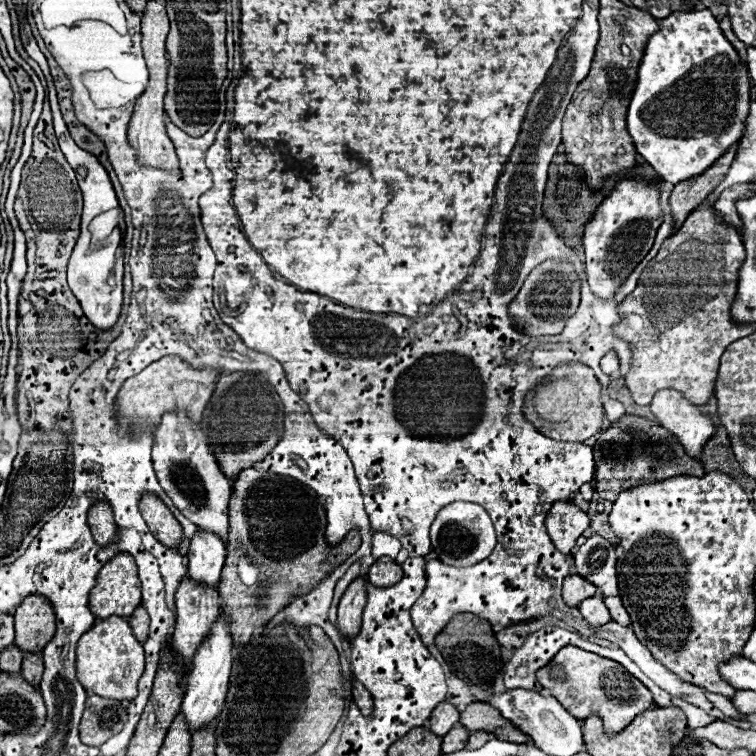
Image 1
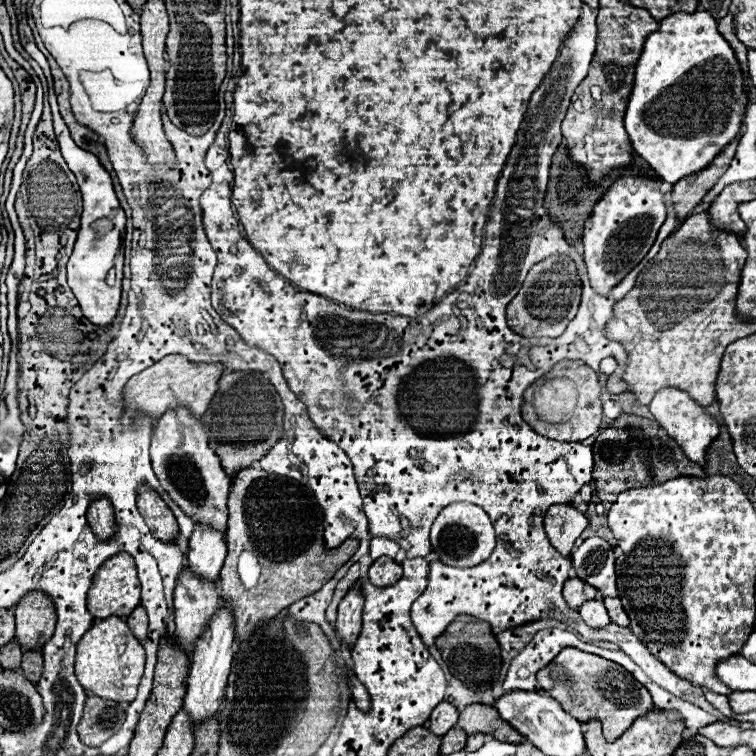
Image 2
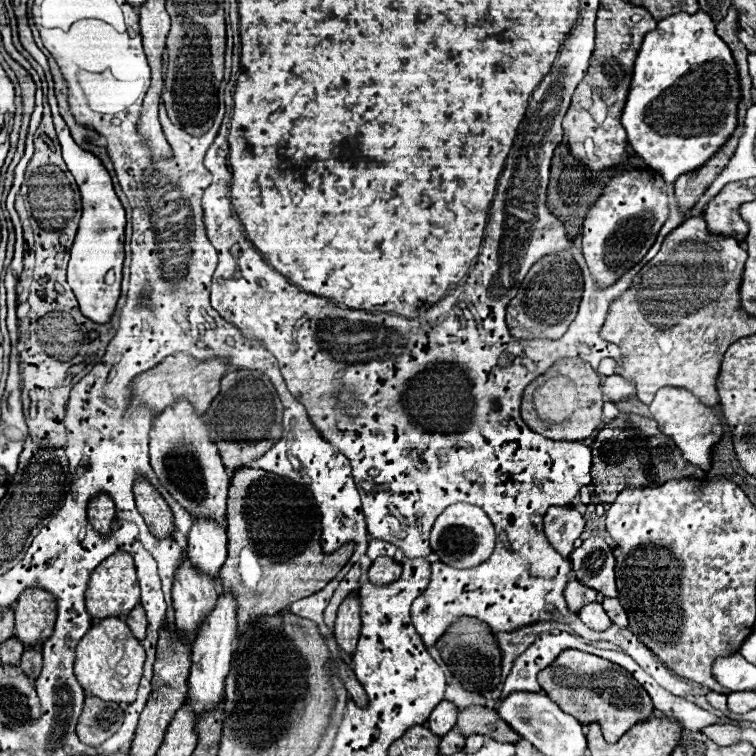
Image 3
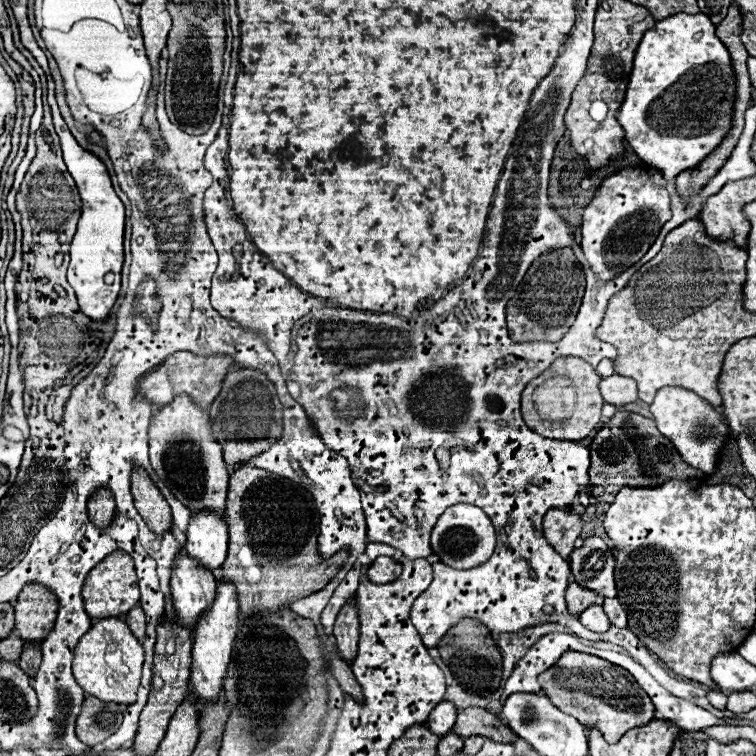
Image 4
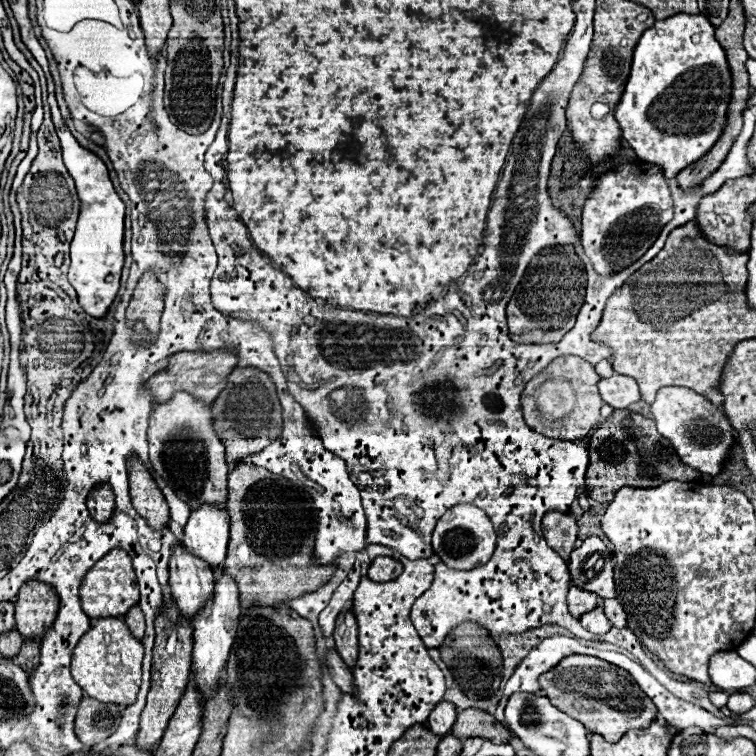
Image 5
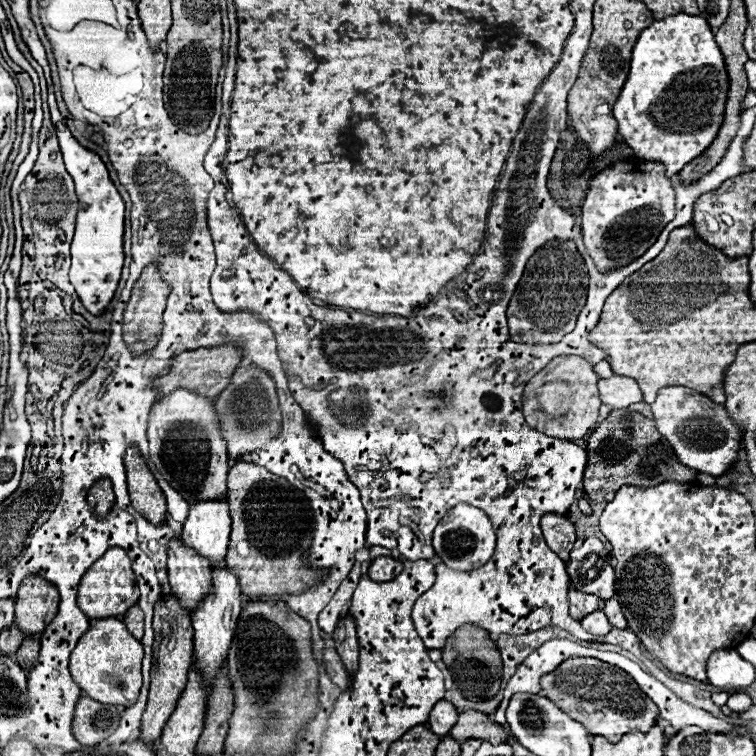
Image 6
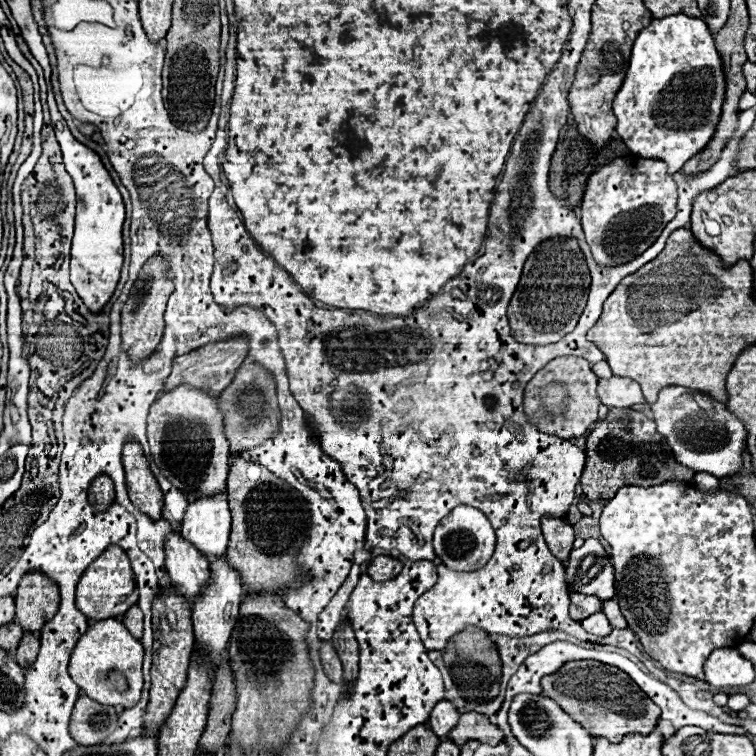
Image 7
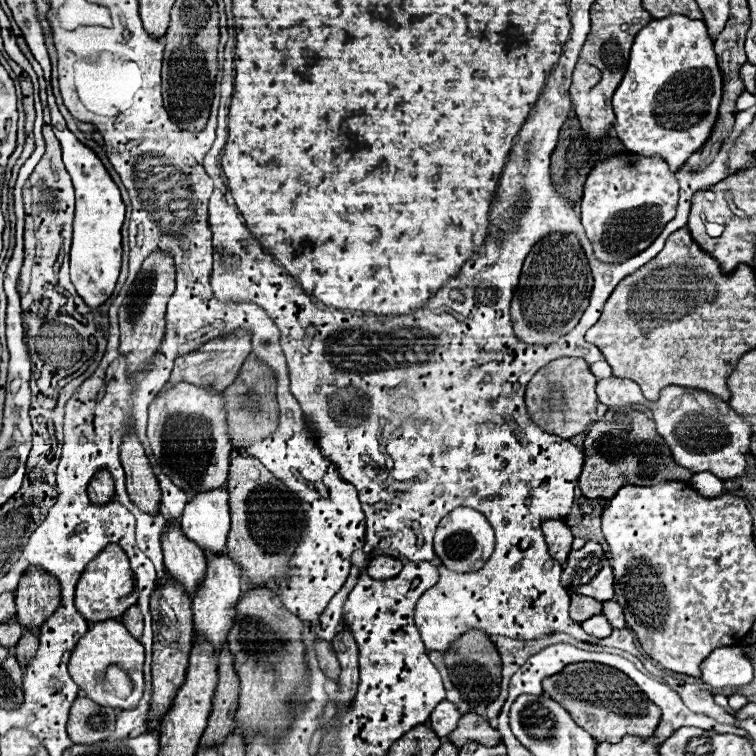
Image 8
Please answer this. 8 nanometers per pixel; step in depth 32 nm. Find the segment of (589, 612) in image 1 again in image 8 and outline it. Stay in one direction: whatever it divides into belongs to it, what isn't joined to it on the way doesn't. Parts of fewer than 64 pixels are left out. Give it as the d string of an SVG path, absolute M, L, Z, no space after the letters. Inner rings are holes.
M596 614L596 616L588 618L588 620L584 620L584 622L582 622L582 628L584 628L588 634L596 636L596 638L606 638L606 636L610 636L610 632L612 632L612 626L610 626L608 620L604 618L604 614Z

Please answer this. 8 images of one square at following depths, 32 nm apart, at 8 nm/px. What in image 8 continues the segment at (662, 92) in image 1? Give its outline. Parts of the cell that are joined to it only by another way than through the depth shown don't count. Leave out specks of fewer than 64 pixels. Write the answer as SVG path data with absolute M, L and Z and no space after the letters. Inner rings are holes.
M670 14L666 18L652 20L634 38L628 70L612 98L616 114L614 130L630 152L640 156L660 156L668 162L672 172L678 172L684 162L710 138L712 128L718 120L720 100L722 72L706 24L702 20L692 20L682 14Z

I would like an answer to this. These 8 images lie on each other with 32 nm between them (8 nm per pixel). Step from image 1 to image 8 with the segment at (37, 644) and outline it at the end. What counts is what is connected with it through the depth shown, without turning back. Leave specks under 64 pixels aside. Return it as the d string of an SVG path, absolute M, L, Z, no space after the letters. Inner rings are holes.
M38 566L28 568L16 590L16 618L24 628L40 628L60 606L60 584Z

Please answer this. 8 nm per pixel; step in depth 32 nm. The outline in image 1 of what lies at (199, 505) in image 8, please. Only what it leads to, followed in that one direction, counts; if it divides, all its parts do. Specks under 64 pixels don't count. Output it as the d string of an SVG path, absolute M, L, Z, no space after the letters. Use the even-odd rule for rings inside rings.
M196 532L188 550L188 574L194 582L216 588L226 560L226 546L214 534Z

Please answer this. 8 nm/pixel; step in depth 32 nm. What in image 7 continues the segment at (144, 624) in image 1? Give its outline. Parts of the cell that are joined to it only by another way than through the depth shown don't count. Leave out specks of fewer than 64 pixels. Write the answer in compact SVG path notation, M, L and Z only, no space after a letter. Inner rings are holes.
M132 606L132 608L124 614L124 618L122 618L122 622L126 624L126 628L128 628L136 638L142 638L142 618L144 618L144 614L142 614L142 610L140 610L138 606Z

